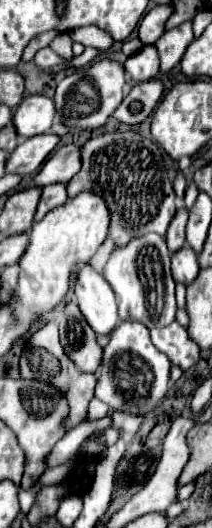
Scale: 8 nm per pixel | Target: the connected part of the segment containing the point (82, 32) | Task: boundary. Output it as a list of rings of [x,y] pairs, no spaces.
[[[78,27],[74,31],[68,33],[72,41],[82,43],[84,47],[98,47],[102,51],[106,51],[112,45],[112,39],[108,39],[108,35],[104,35],[104,31],[100,31],[98,27]]]

